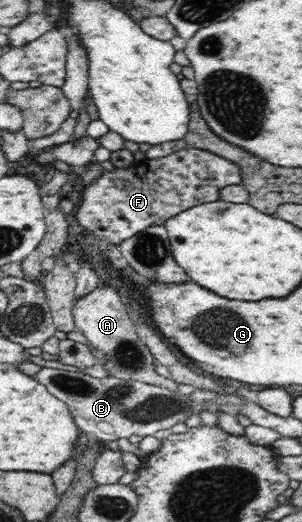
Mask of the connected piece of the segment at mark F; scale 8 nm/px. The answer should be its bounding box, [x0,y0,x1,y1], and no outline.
[76,146,244,245]

